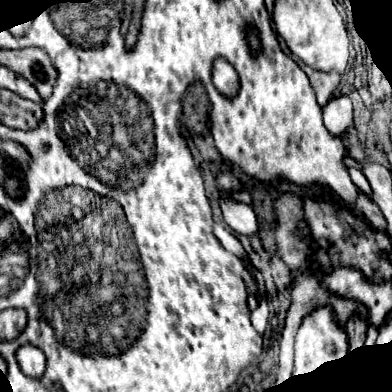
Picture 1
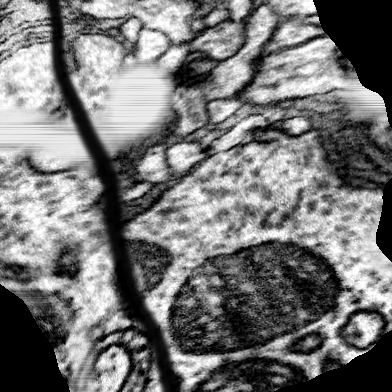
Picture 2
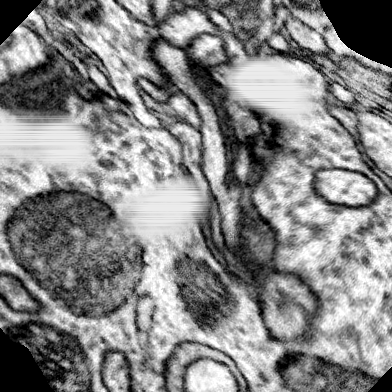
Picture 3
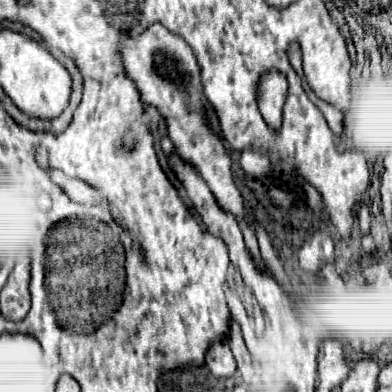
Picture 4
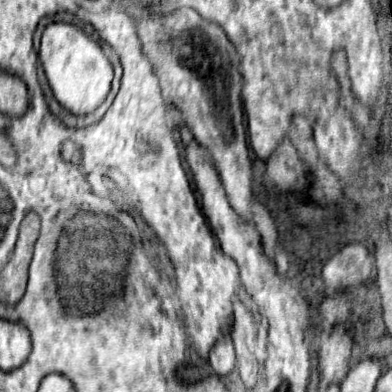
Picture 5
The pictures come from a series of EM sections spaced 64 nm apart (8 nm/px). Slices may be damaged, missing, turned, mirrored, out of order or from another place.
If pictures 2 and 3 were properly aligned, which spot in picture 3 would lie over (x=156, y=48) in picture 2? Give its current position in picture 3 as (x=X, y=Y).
(x=250, y=46)

